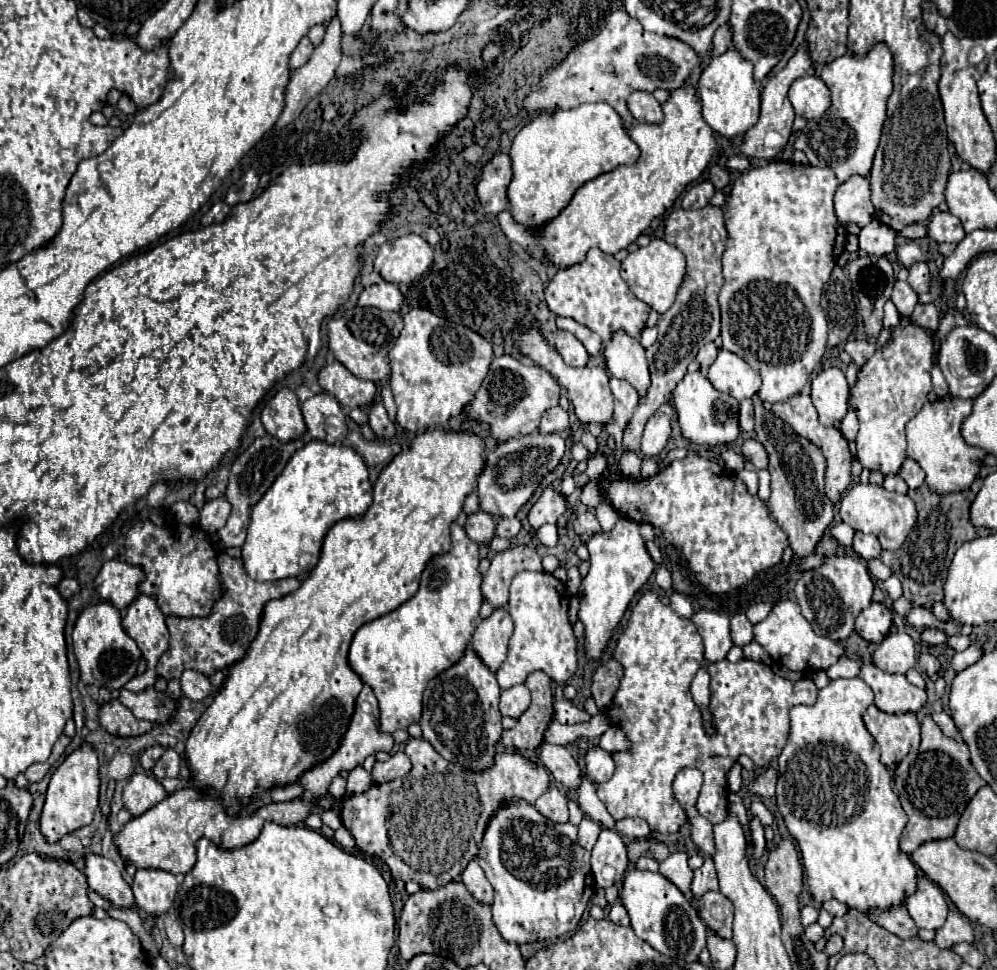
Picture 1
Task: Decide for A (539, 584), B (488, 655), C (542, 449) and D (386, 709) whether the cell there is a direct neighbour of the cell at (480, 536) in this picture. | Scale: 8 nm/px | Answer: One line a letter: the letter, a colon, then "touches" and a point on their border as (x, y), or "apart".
A: apart
B: apart
C: touches (488, 513)
D: touches (469, 537)

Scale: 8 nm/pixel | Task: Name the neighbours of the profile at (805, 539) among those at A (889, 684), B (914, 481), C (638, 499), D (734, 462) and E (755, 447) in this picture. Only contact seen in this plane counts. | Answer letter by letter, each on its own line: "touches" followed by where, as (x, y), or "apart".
A: apart
B: apart
C: touches (777, 523)
D: apart
E: touches (764, 449)

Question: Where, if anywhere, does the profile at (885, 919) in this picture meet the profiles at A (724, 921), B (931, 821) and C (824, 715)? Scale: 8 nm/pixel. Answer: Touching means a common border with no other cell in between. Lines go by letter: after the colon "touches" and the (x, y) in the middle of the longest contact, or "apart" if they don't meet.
A: apart
B: apart
C: touches (885, 909)

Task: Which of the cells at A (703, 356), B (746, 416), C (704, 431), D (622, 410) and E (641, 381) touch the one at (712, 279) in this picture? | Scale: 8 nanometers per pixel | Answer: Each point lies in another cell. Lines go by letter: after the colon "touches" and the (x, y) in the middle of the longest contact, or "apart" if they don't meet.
A: touches (700, 347)
B: apart
C: touches (676, 385)
D: touches (628, 422)
E: touches (649, 375)

